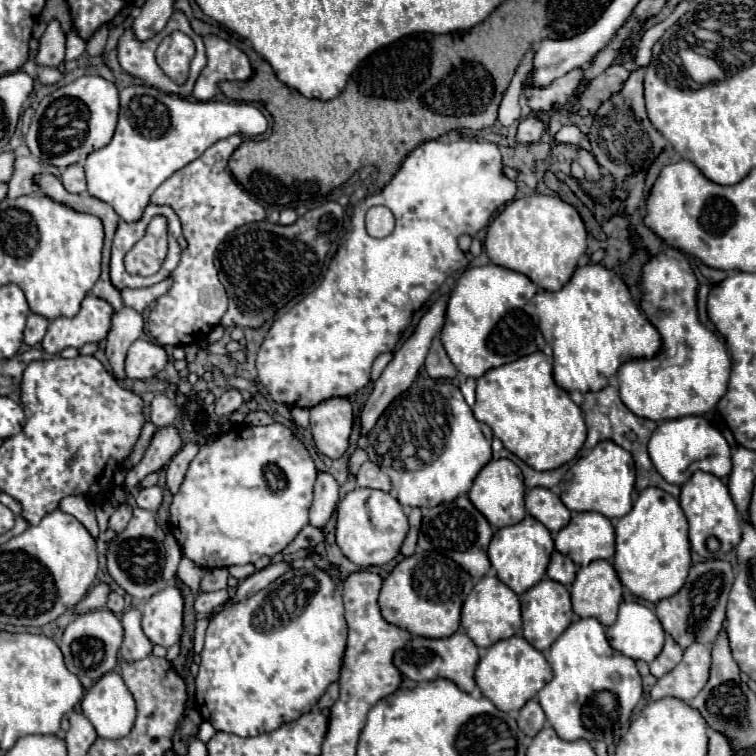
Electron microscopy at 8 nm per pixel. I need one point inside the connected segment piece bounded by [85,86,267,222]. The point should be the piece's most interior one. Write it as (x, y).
(156, 135)

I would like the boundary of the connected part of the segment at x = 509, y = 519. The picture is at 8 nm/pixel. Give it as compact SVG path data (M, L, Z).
M505 458L491 460L479 472L479 476L475 478L473 488L469 490L469 500L475 504L475 508L479 508L479 512L483 512L483 516L495 528L505 528L505 526L517 524L519 520L525 518L523 496L525 496L523 474L521 474L521 470L519 470L517 464L513 464L511 460L505 460Z

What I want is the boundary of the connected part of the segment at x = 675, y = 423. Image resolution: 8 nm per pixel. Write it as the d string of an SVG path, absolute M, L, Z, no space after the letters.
M685 416L681 420L667 420L657 426L649 440L649 456L657 472L669 484L685 484L697 470L715 474L719 478L731 472L731 450L723 434L711 426L703 416Z

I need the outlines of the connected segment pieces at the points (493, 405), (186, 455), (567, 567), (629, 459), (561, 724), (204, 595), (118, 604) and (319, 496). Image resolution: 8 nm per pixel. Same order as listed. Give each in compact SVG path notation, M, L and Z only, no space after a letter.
M533 352L503 368L493 368L476 381L473 414L485 422L503 446L533 470L555 470L573 460L585 442L587 426L581 408L553 380L552 359Z
M185 444L169 462L167 466L167 488L171 494L177 494L181 482L183 482L183 476L187 472L187 466L189 462L195 458L195 454L199 452L199 446L197 444Z
M553 552L547 568L547 576L551 580L557 580L561 584L571 584L575 580L575 572L577 572L577 566L573 564L571 558L563 556L561 552Z
M611 440L599 442L587 456L579 458L563 476L561 500L573 512L599 512L607 518L621 518L631 510L635 484L633 456Z
M595 618L573 622L551 644L547 660L553 668L553 680L539 690L537 698L557 736L563 740L607 738L607 744L611 744L629 724L631 712L643 694L635 660L609 646L605 628Z
M217 590L217 592L201 592L195 600L195 610L197 612L211 612L215 606L223 604L225 600L229 600L229 592L227 590Z
M109 592L109 596L107 596L107 608L109 608L111 612L115 612L115 614L121 614L121 612L125 610L125 600L123 600L123 596L117 594L117 592Z
M319 472L315 482L315 500L311 506L311 524L323 528L339 502L339 484L329 472Z

